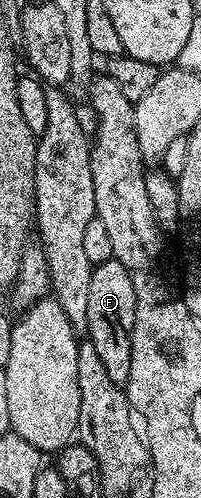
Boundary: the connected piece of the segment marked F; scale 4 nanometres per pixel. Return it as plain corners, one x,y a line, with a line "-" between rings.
111,258
94,266
88,294
87,339
95,345
95,353
99,353
111,381
122,385
128,384
131,377
131,329
135,325
136,304
133,275
118,259

